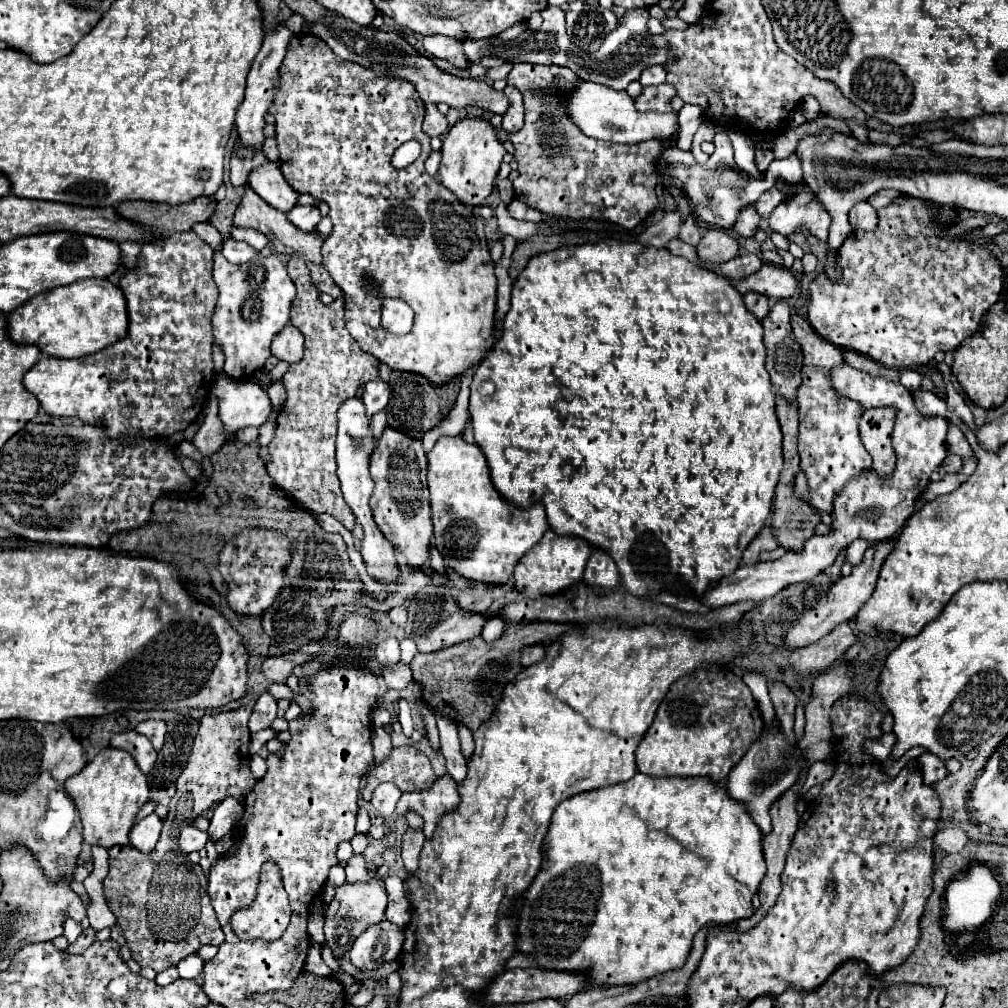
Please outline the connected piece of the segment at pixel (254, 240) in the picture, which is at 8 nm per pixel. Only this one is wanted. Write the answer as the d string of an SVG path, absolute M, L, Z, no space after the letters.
M232 226L230 232L232 232L232 238L234 238L234 240L244 240L244 242L248 242L256 252L260 252L260 250L268 244L268 238L266 238L262 232L258 232L258 230Z

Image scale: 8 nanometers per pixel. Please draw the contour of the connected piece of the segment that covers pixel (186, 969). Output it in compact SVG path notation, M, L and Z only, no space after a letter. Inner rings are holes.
M190 954L184 960L180 960L176 968L178 968L180 978L194 980L198 974L202 974L202 964L204 964L204 960L198 954Z

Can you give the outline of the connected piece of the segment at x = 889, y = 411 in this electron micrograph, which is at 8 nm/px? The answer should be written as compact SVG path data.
M880 406L880 408L870 408L862 414L860 420L860 436L870 452L874 464L874 472L882 474L892 474L894 470L894 448L890 444L890 430L894 430L894 408L892 406Z

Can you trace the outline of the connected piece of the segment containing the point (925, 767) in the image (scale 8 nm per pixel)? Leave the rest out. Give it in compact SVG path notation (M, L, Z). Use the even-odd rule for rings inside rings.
M924 754L918 758L918 762L922 764L922 774L924 774L924 782L926 784L934 784L942 778L946 778L950 772L946 770L944 762L938 760L934 754Z

